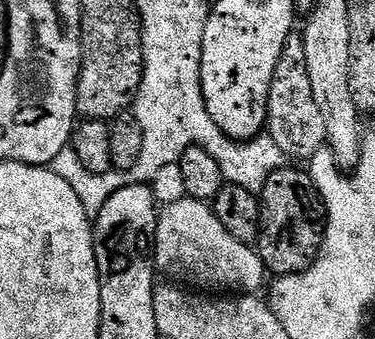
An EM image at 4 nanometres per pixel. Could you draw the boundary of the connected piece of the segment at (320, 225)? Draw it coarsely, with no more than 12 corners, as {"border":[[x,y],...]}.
{"border":[[310,172],[268,175],[257,252],[275,275],[302,273],[325,236]]}

